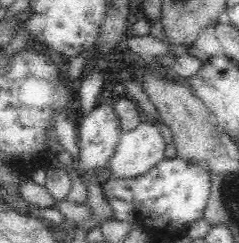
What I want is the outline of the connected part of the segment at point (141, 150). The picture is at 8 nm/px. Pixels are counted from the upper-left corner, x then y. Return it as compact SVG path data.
M143 119L137 128L121 134L109 166L114 178L134 178L164 159L167 143L155 123Z

